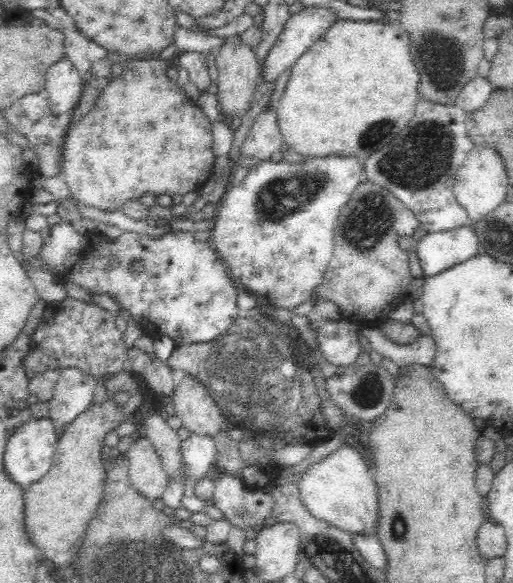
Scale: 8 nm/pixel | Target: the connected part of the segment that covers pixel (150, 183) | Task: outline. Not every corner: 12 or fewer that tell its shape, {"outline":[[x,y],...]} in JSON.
{"outline":[[132,59],[70,124],[72,199],[198,192],[213,128],[164,59]]}

